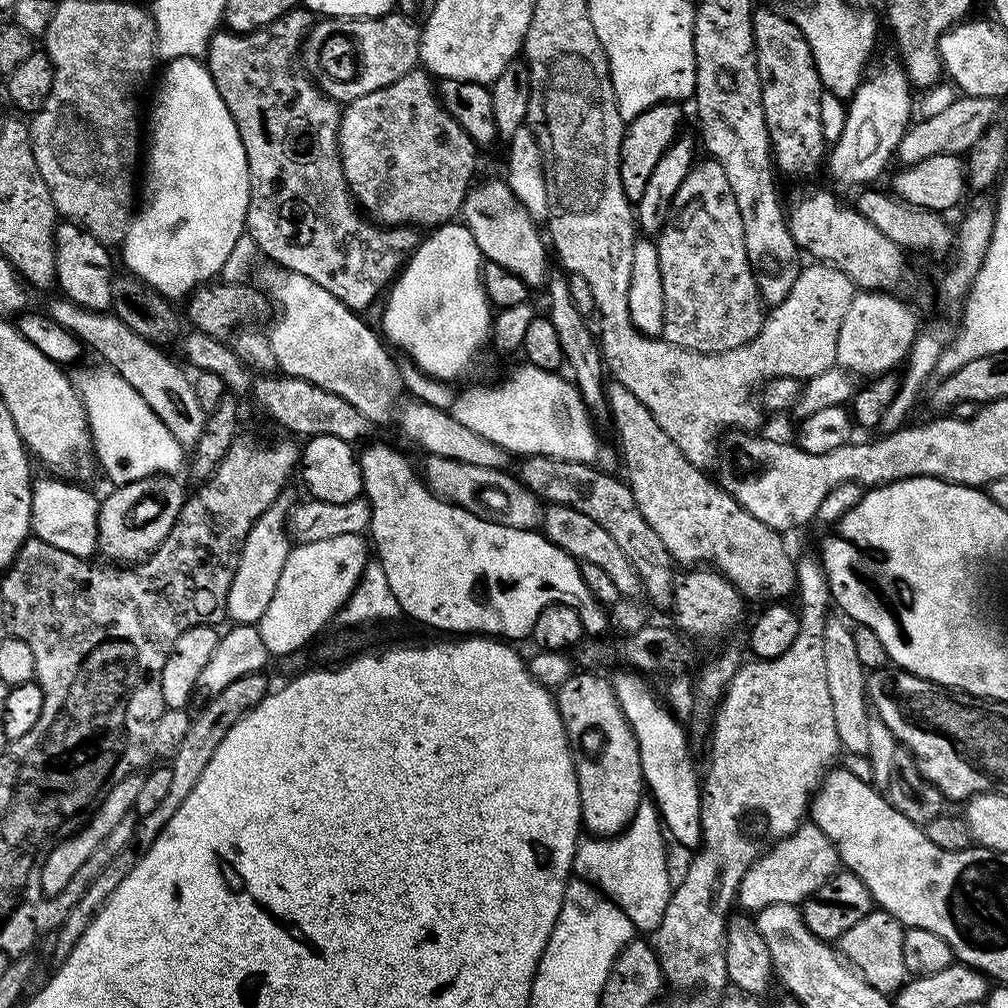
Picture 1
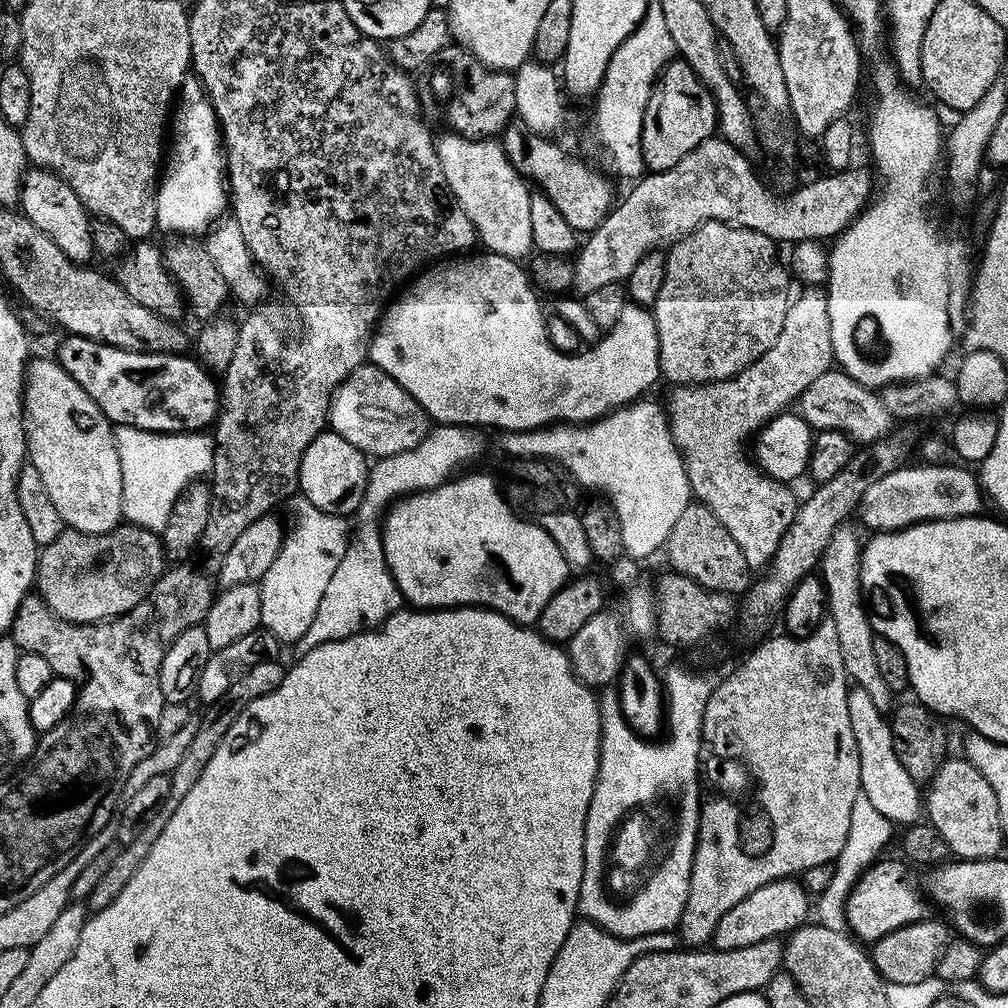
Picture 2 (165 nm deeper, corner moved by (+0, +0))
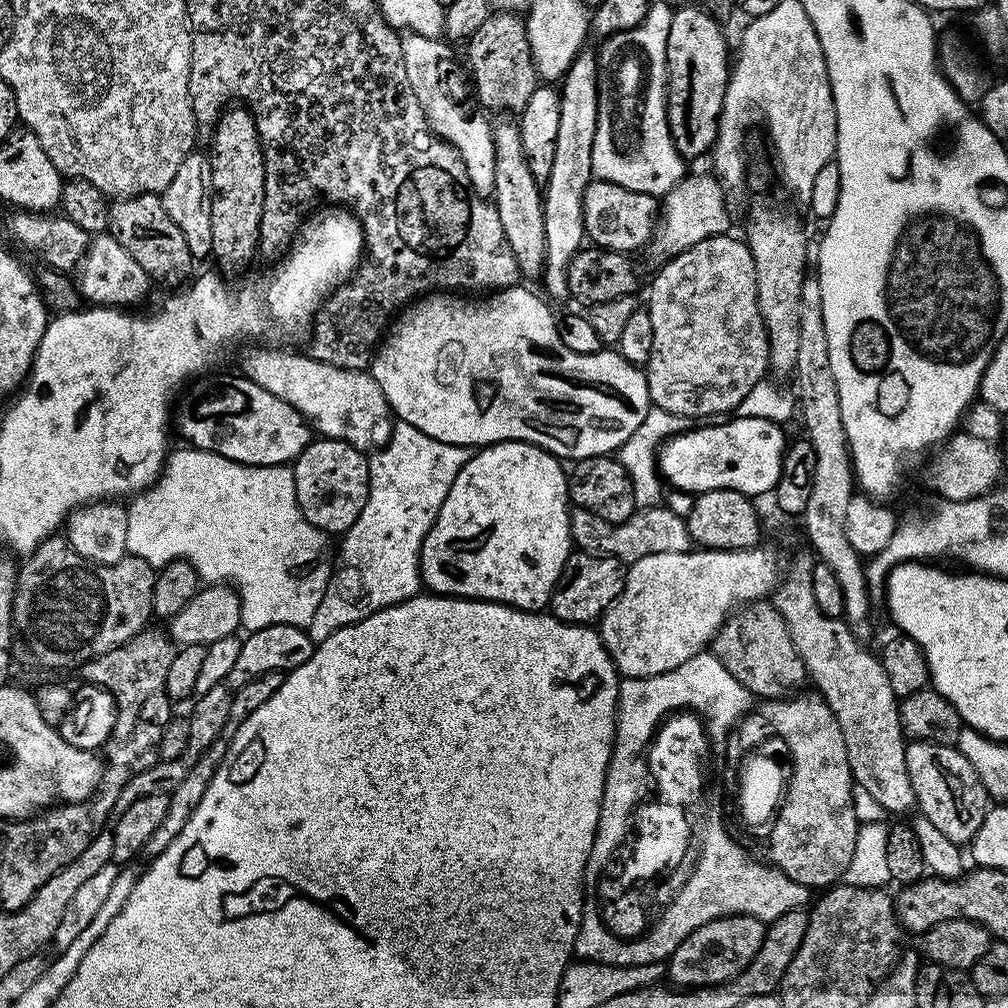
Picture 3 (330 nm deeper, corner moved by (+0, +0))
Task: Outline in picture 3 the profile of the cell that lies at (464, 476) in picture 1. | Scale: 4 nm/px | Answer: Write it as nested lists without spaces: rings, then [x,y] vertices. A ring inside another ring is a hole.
[[[579,506],[568,513],[572,543],[581,552],[597,552],[599,556],[613,556],[631,566],[639,560],[646,560],[650,554],[687,553],[693,547],[688,533],[688,521],[683,515],[671,512],[663,506],[637,507],[630,518],[613,522]]]

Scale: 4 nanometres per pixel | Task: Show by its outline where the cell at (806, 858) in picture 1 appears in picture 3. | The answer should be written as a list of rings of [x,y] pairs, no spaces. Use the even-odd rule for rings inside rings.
[[[719,916],[698,926],[698,930],[691,932],[675,948],[666,961],[666,976],[681,990],[727,984],[729,980],[736,979],[736,975],[752,961],[754,954],[758,954],[765,931],[765,921],[753,916]]]

